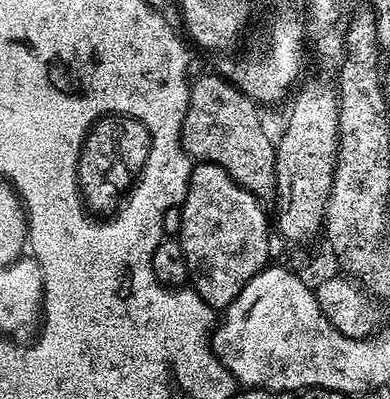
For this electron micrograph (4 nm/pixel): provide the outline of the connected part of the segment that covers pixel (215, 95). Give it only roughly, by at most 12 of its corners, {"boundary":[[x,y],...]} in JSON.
{"boundary":[[217,74],[191,81],[180,145],[276,199],[261,109]]}

